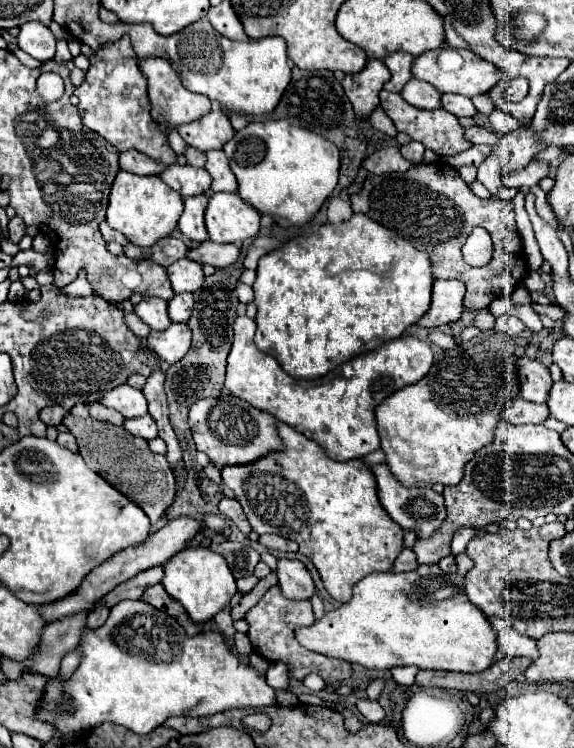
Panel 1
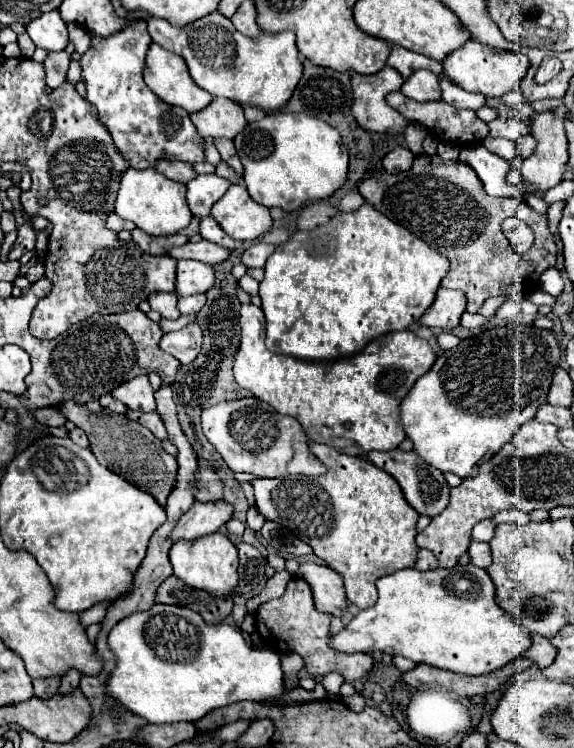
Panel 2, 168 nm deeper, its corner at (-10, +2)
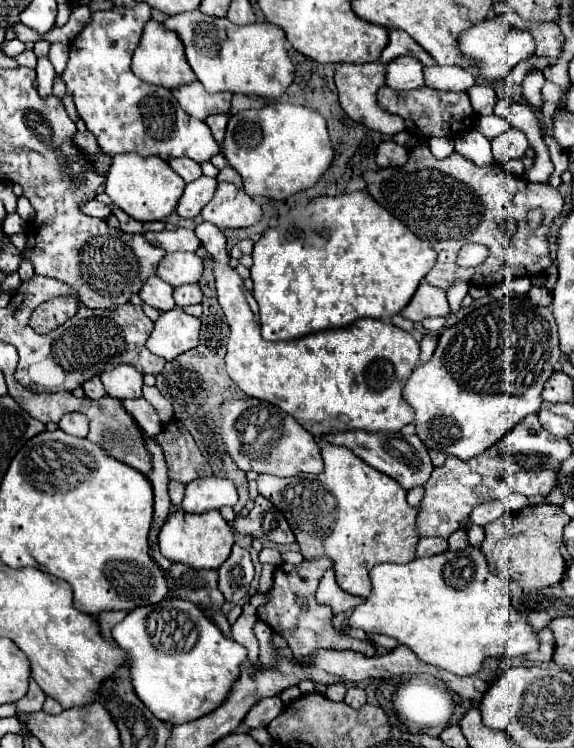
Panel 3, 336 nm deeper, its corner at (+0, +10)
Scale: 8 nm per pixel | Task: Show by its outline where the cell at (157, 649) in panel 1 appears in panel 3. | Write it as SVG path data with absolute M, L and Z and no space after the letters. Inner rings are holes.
M179 598L135 608L111 632L129 656L135 694L159 720L171 724L191 722L213 712L233 688L241 662L247 660L245 646L227 638L193 602Z

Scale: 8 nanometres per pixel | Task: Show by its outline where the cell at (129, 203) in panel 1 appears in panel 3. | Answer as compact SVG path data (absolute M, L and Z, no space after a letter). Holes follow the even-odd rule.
M125 154L125 156L113 156L113 162L107 172L105 192L111 198L111 202L131 218L139 222L153 222L153 220L165 220L171 212L175 212L183 188L185 182L169 168L165 160Z

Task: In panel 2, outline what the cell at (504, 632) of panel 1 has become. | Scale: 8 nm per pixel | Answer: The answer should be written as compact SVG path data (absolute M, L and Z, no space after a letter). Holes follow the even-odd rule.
M533 634L533 646L525 652L525 656L531 658L537 664L537 668L547 668L549 664L553 664L557 652L547 638L543 638L539 634Z

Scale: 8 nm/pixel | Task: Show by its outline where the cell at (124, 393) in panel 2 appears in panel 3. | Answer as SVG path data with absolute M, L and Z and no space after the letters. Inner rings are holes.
M119 364L117 368L103 372L101 382L109 396L117 400L125 398L141 398L141 386L143 386L143 374L139 374L129 364Z

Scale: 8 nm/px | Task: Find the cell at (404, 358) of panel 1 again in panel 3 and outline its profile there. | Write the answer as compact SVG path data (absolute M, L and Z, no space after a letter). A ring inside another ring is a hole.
M201 222L197 224L195 234L215 262L213 268L215 268L217 296L231 328L231 336L227 342L227 356L225 356L227 374L247 396L271 402L279 406L283 412L289 412L315 438L323 438L327 434L347 432L347 430L399 432L405 424L413 422L413 410L405 406L401 388L405 386L409 374L417 366L421 350L409 332L393 326L391 322L365 318L365 320L357 320L357 324L351 324L349 328L325 330L321 334L317 332L289 342L267 342L261 338L259 320L255 320L255 314L247 304L247 298L243 292L243 280L229 266L229 254L225 250L227 242L223 232L209 222Z

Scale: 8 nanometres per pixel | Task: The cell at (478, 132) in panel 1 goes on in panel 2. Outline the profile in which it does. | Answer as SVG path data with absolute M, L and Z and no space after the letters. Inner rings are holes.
M497 118L497 120L489 122L489 134L495 136L495 138L503 136L503 138L509 138L509 140L517 142L527 132L529 132L527 124L519 118Z

